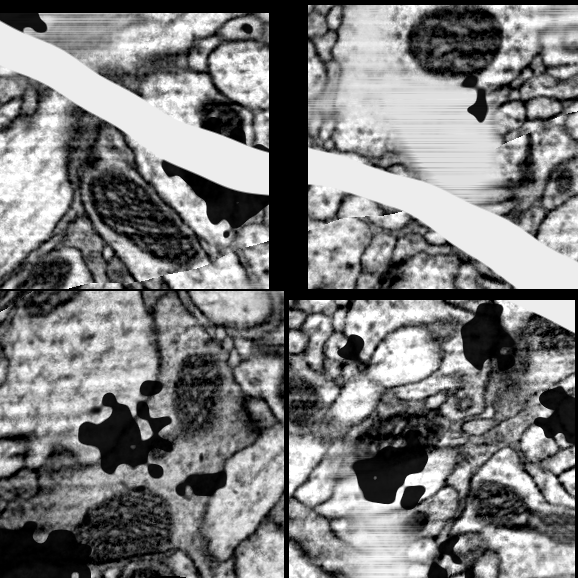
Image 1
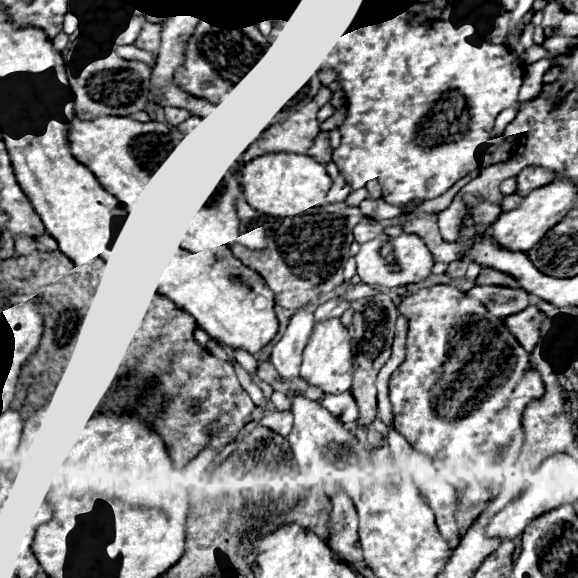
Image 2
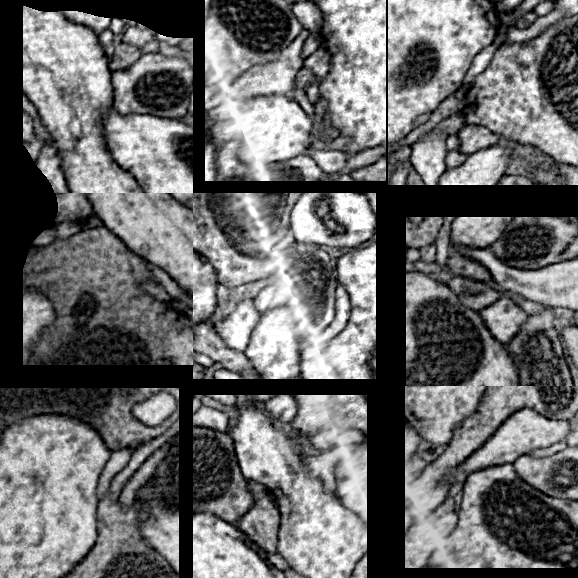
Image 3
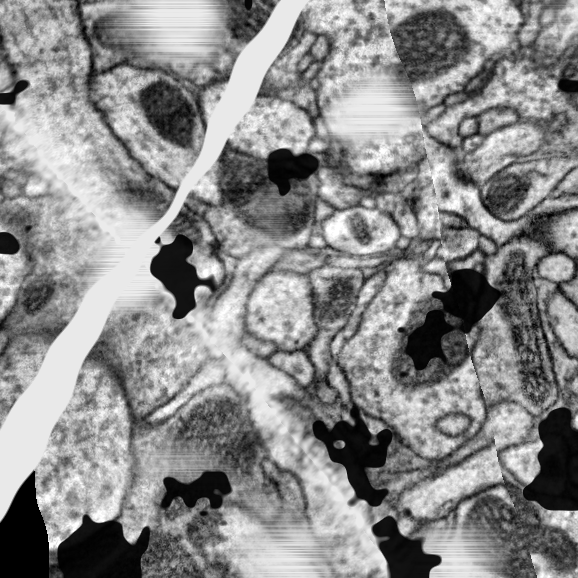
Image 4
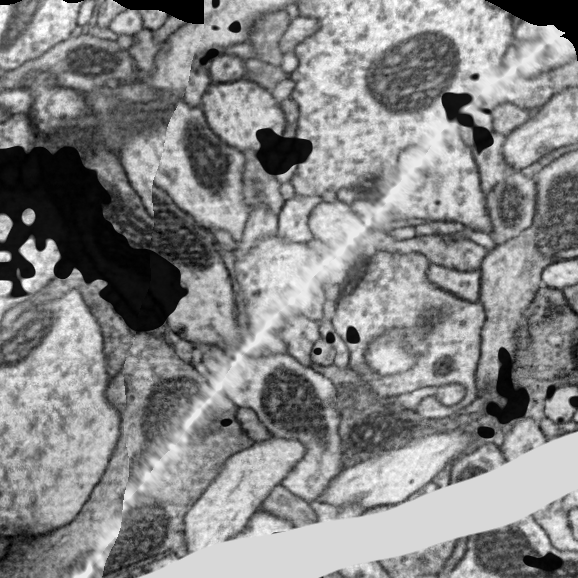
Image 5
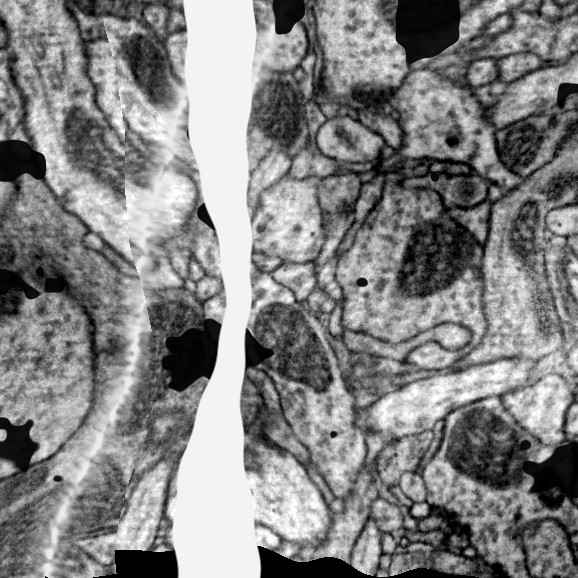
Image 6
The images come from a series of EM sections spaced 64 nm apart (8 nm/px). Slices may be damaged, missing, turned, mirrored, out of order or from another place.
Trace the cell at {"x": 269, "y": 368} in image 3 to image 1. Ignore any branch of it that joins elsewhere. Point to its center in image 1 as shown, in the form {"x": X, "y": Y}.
{"x": 327, "y": 244}

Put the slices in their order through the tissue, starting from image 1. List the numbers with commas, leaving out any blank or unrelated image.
1, 5, 6, 4, 2, 3

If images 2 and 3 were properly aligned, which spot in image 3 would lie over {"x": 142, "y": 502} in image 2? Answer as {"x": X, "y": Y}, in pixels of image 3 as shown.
{"x": 60, "y": 490}

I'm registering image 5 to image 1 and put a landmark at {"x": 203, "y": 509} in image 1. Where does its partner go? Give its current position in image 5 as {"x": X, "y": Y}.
{"x": 193, "y": 508}

